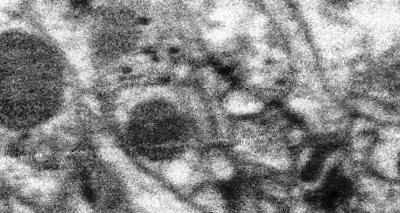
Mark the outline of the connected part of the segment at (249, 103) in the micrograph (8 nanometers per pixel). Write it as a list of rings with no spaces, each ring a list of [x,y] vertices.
[[[235,85],[223,94],[221,106],[226,114],[235,119],[259,115],[272,102],[265,96],[259,97],[255,91],[250,92]]]

